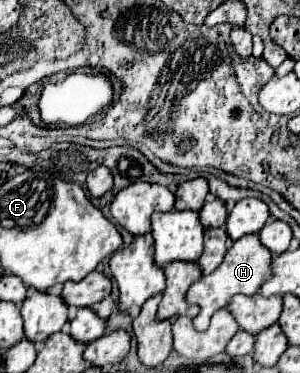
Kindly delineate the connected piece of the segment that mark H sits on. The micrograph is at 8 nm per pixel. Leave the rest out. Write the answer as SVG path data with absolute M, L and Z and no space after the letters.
M246 234L240 240L232 242L232 246L226 252L224 262L212 274L202 276L198 282L194 282L188 290L188 294L186 294L188 304L200 306L200 314L194 318L194 328L206 330L212 314L218 308L228 306L232 296L236 296L236 294L256 294L268 278L272 278L272 254L268 252L268 248L264 248L260 244L258 234Z

